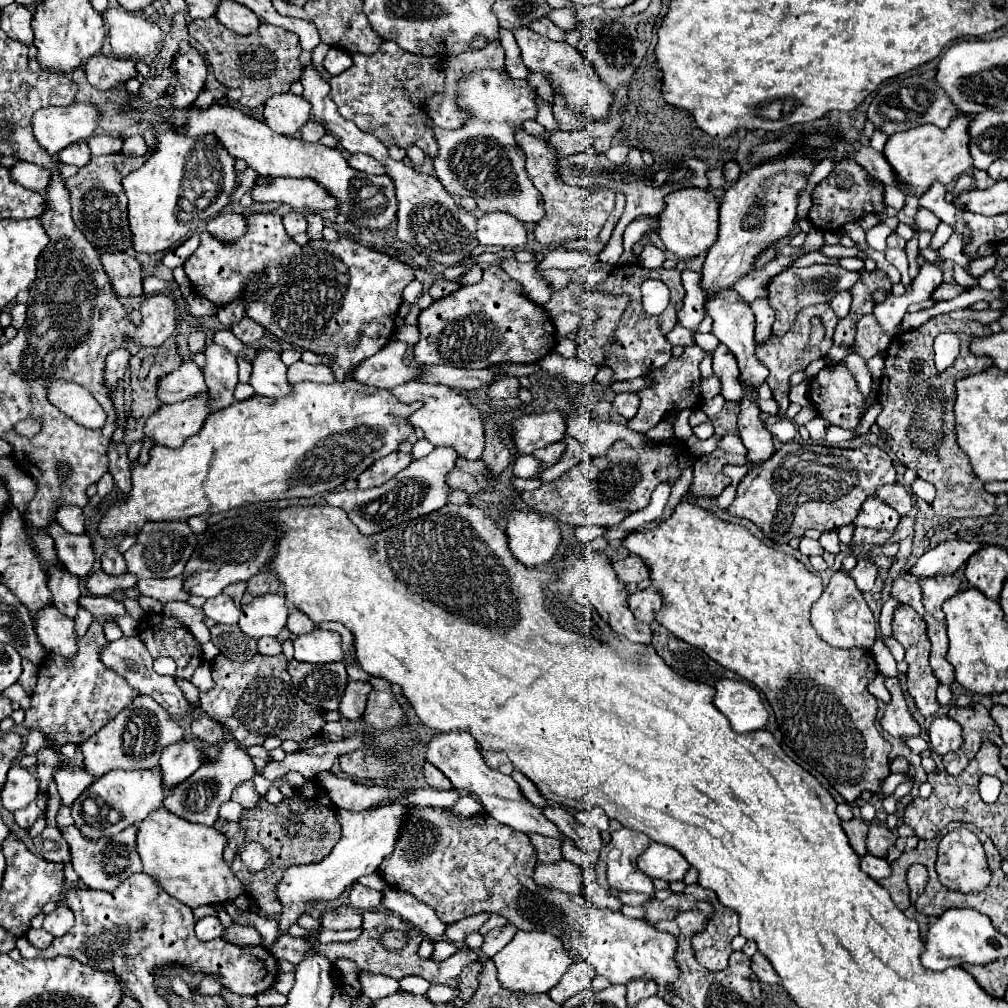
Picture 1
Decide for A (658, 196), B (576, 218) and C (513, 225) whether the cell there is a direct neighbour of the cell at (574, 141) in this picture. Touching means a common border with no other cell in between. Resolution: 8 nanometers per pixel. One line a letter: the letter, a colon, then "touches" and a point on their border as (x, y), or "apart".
A: touches (574, 153)
B: touches (551, 146)
C: apart

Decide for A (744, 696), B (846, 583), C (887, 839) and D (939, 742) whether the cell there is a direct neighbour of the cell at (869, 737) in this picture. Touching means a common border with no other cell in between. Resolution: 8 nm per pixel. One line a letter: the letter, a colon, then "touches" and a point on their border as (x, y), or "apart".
A: touches (751, 684)
B: touches (822, 638)
C: apart
D: apart

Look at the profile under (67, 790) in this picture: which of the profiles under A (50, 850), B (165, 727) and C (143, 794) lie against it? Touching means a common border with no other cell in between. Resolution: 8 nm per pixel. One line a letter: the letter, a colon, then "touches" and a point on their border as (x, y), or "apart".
A: touches (58, 791)
B: touches (89, 773)
C: touches (82, 792)

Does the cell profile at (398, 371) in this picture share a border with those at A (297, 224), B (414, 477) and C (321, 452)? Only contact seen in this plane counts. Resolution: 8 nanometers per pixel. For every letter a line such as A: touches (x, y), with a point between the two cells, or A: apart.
A: apart
B: apart
C: touches (367, 385)

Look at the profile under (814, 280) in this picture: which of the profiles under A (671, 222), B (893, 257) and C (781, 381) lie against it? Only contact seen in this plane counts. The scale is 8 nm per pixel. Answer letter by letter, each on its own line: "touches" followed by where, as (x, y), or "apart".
A: apart
B: apart
C: touches (795, 317)

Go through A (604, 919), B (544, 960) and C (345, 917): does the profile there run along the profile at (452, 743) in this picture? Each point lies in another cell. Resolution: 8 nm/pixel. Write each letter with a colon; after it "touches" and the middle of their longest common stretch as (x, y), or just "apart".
A: touches (504, 823)
B: apart
C: apart

